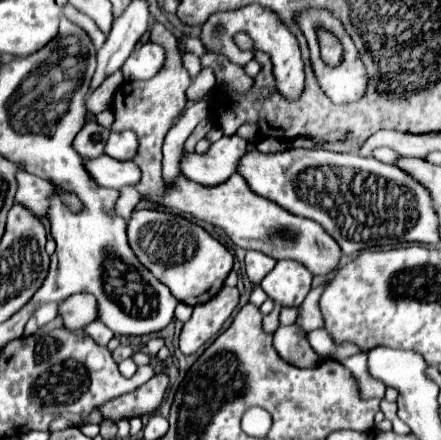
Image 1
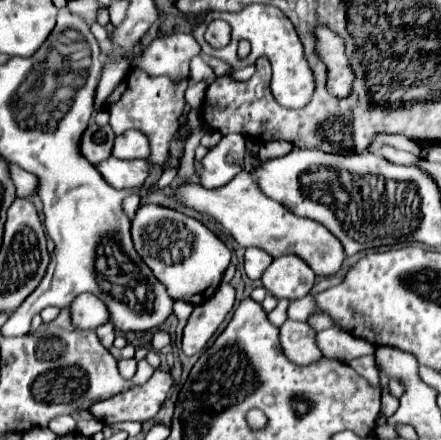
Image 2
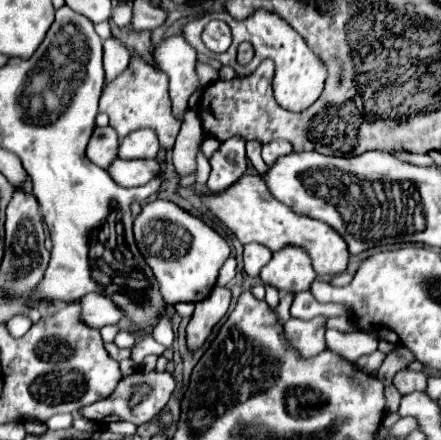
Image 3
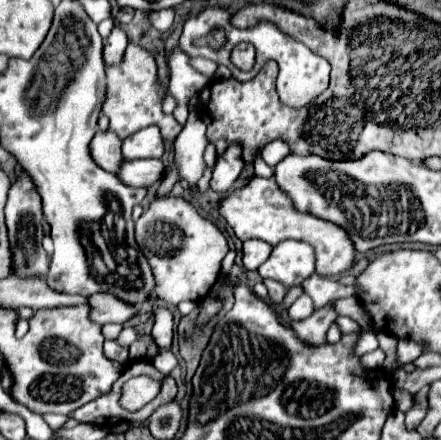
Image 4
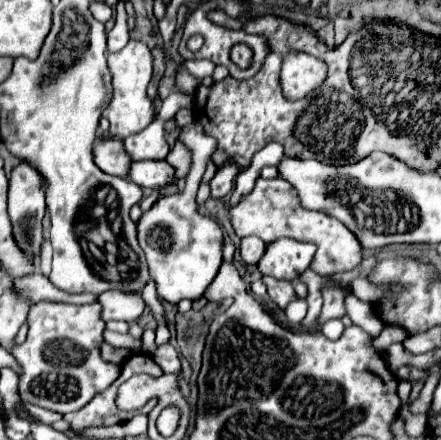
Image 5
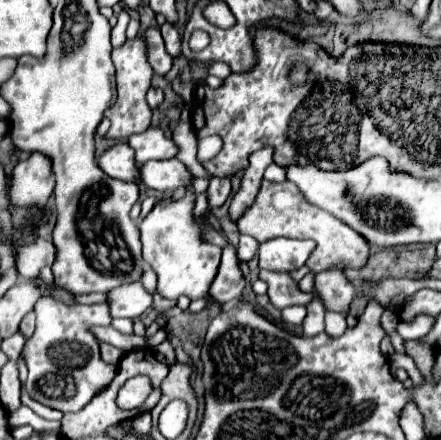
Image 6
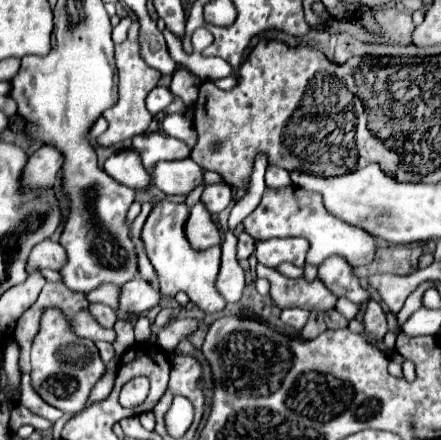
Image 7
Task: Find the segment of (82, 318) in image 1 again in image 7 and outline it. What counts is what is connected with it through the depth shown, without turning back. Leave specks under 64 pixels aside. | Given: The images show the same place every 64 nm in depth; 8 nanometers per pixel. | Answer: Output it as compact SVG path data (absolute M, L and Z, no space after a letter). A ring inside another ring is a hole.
M136 276L134 280L130 280L128 284L122 286L120 310L132 312L132 314L144 314L152 306L156 306L160 302L160 298L162 298L162 294L152 282Z

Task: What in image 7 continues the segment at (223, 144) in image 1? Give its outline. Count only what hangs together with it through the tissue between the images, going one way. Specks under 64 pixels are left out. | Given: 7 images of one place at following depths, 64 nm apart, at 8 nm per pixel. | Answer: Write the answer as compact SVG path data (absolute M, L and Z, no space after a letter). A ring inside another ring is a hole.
M210 184L200 196L202 204L210 214L220 214L232 200L232 190L228 184Z

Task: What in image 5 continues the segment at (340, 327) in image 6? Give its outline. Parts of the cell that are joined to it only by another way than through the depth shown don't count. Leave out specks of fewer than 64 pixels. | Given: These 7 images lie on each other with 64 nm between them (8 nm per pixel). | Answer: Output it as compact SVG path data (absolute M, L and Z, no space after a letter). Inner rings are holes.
M332 318L332 320L328 320L328 322L322 326L322 334L328 336L330 340L340 338L340 336L342 336L342 330L344 330L344 324L342 324L340 318Z

